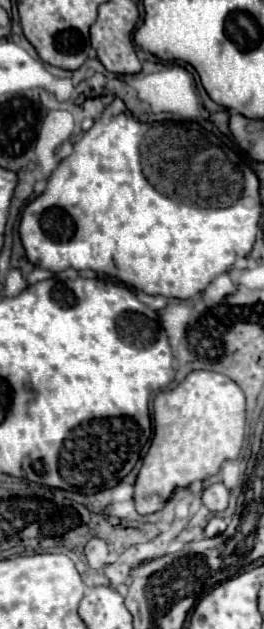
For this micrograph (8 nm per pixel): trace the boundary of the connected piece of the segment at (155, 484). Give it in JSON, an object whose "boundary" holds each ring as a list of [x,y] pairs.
{"boundary":[[[195,370],[179,386],[159,392],[153,400],[153,428],[155,436],[143,460],[135,482],[135,506],[139,514],[153,514],[165,506],[175,488],[185,488],[195,480],[215,476],[225,460],[235,460],[245,438],[245,394],[225,374]]]}

